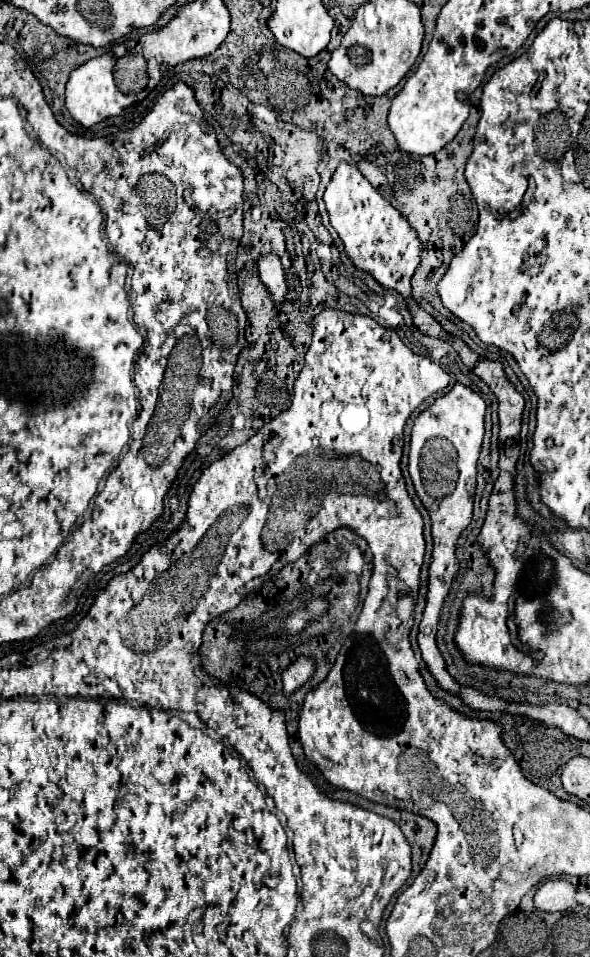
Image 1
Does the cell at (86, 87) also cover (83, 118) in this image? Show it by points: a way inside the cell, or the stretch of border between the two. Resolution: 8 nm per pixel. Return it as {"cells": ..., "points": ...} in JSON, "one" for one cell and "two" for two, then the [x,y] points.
{"cells":"one","points":[[81,101]]}

